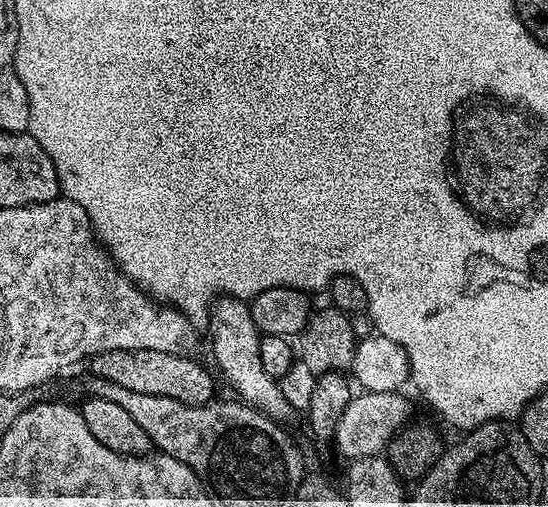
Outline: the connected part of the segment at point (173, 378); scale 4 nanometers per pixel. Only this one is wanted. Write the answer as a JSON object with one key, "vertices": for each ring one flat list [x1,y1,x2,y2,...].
{"vertices":[[111,350,101,352,88,361,90,373,103,378,107,382,115,382,115,386,123,386,123,390,135,390,135,394,155,394,163,398,175,398,190,406,200,406,210,403,213,396,213,376,197,360,192,360,189,354,176,352,160,352,159,350]]}

